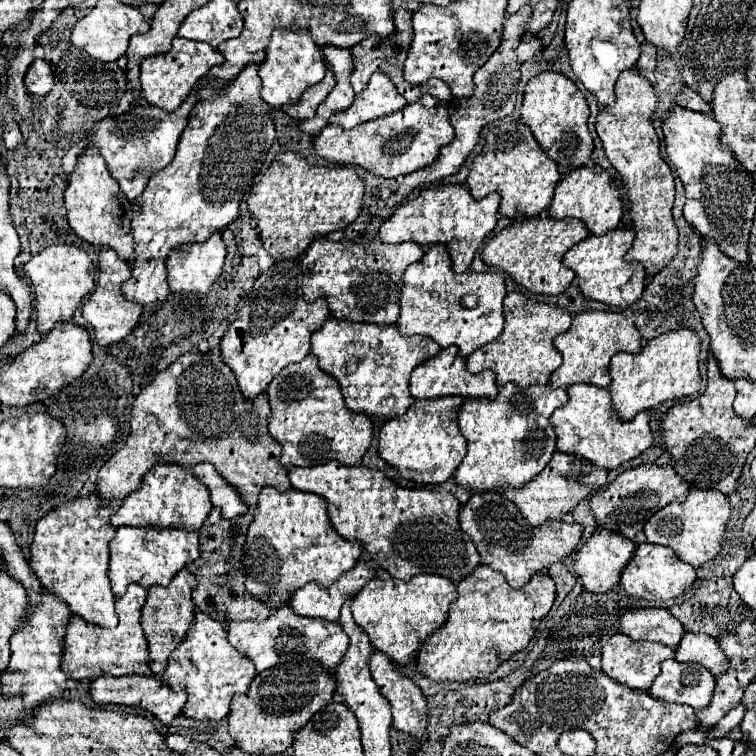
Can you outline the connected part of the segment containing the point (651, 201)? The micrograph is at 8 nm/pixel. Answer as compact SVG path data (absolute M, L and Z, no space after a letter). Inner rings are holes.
M637 67L621 73L615 83L615 97L617 101L613 105L605 105L599 109L595 129L603 143L605 155L619 171L631 201L635 241L625 259L641 261L647 269L647 275L655 275L677 253L677 225L671 217L671 207L675 199L673 173L661 157L661 141L653 127L653 113L657 109L659 97L653 85L639 73Z

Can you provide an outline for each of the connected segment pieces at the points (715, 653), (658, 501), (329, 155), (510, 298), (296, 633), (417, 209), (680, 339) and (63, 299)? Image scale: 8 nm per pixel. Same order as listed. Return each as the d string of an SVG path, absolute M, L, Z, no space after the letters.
M685 633L681 639L677 651L677 661L693 661L707 667L715 677L725 673L725 667L729 667L729 659L717 645L717 641L709 635L697 635L697 633Z
M639 465L635 469L627 469L621 475L615 477L609 487L595 493L589 499L589 507L593 511L593 517L597 521L597 529L607 529L613 533L621 533L621 537L639 541L643 539L643 525L647 519L657 513L661 507L665 507L671 501L683 501L689 491L687 481L683 481L671 465Z
M425 95L415 103L407 103L397 113L373 119L369 123L361 123L353 129L343 129L329 123L315 137L313 145L315 153L331 163L359 165L381 177L401 177L431 165L437 159L439 149L443 145L449 145L451 141L453 127L449 123L447 105L431 95Z
M519 291L507 293L503 301L503 311L505 311L503 333L491 343L473 351L467 357L467 369L473 373L491 369L495 371L499 385L505 383L515 383L517 387L529 387L533 383L547 385L549 375L561 365L561 355L555 349L553 339L571 327L571 319L573 319L571 313L553 303L527 299Z
M281 605L277 609L273 609L273 613L265 619L265 621L231 621L229 623L229 643L235 645L235 649L245 655L251 657L257 671L265 671L273 665L285 663L293 657L293 653L303 653L311 659L321 661L327 671L335 671L335 667L339 665L345 649L349 647L349 639L343 633L341 625L337 623L329 623L325 619L307 619L307 617L299 617L295 615L289 605Z
M429 185L421 189L421 193L395 209L395 213L385 219L379 227L379 239L383 243L403 243L415 241L419 245L443 243L453 259L453 271L463 273L471 267L471 261L485 241L485 237L493 231L499 219L499 195L491 193L483 199L473 199L469 189L463 185Z
M675 329L651 339L637 355L617 353L611 359L611 391L613 409L621 419L633 419L639 411L651 409L669 399L697 395L701 389L699 375L701 339L693 329Z
M49 245L41 253L33 255L23 269L33 285L39 333L49 333L57 321L71 321L81 299L95 286L96 267L89 255L75 245Z

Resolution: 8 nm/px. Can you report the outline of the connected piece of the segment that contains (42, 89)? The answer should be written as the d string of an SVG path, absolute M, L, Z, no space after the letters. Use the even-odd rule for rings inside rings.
M35 59L25 73L25 87L31 95L47 95L53 89L53 71L47 61Z

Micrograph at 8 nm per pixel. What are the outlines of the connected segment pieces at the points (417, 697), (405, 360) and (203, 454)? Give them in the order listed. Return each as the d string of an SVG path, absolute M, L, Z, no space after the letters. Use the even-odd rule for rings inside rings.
M373 653L371 661L369 661L369 669L371 669L371 675L379 687L379 691L389 699L391 703L391 713L393 713L393 727L403 731L403 733L409 733L413 735L419 743L425 743L427 741L427 699L423 695L423 691L405 675L401 675L393 661L383 655L383 653Z
M329 317L325 319L325 323L311 335L311 351L313 355L319 359L319 367L333 375L339 381L345 405L351 411L357 413L365 413L371 419L391 419L397 415L403 415L409 405L415 401L409 393L409 377L411 371L415 369L415 365L419 365L421 361L437 355L441 347L423 335L401 335L397 323L393 325L377 325L377 323L353 323L353 321L343 321L343 319L335 319Z
M189 351L155 375L155 379L135 397L131 411L131 433L125 447L111 455L101 467L97 491L103 503L123 499L135 491L143 475L155 463L197 465L213 463L219 473L235 485L245 503L255 509L261 487L273 485L289 491L287 469L279 463L281 445L269 435L267 423L271 407L267 393L245 399L229 365L215 351ZM157 455L159 459L153 459Z

